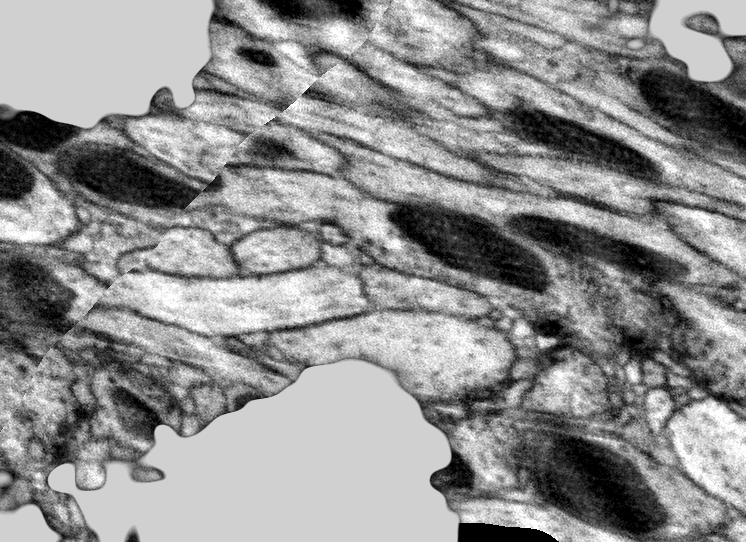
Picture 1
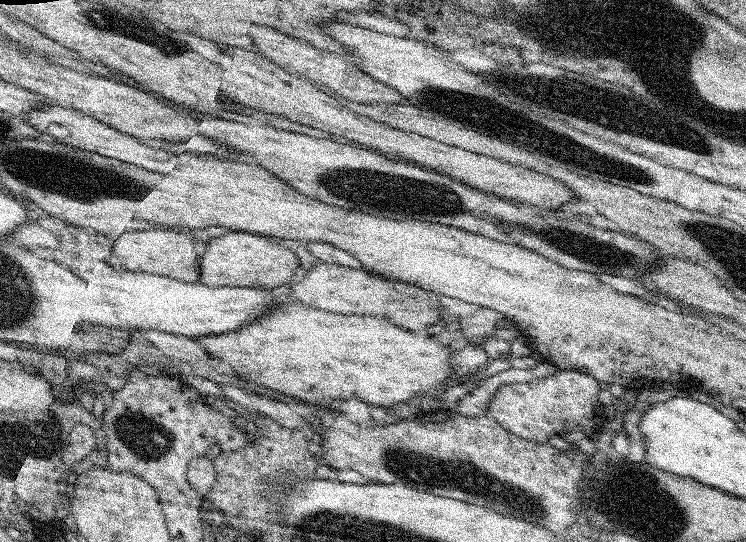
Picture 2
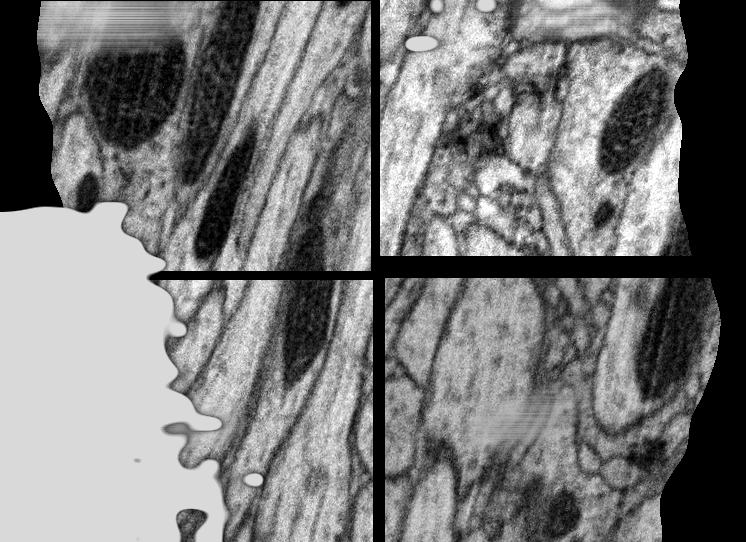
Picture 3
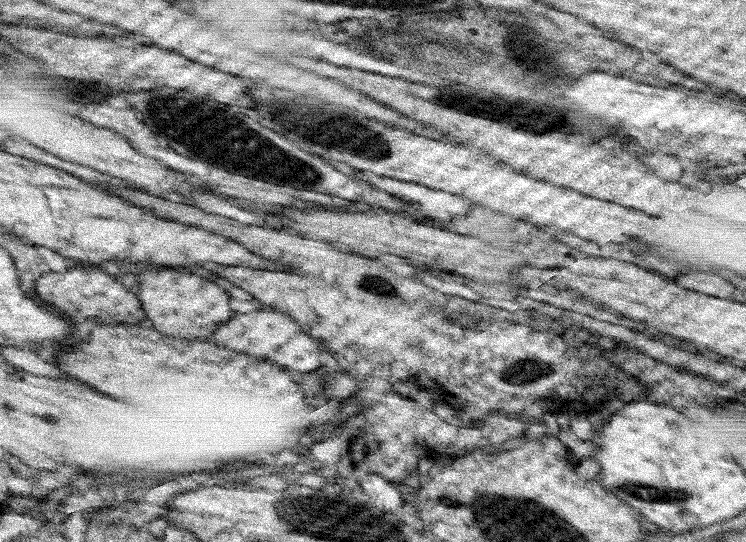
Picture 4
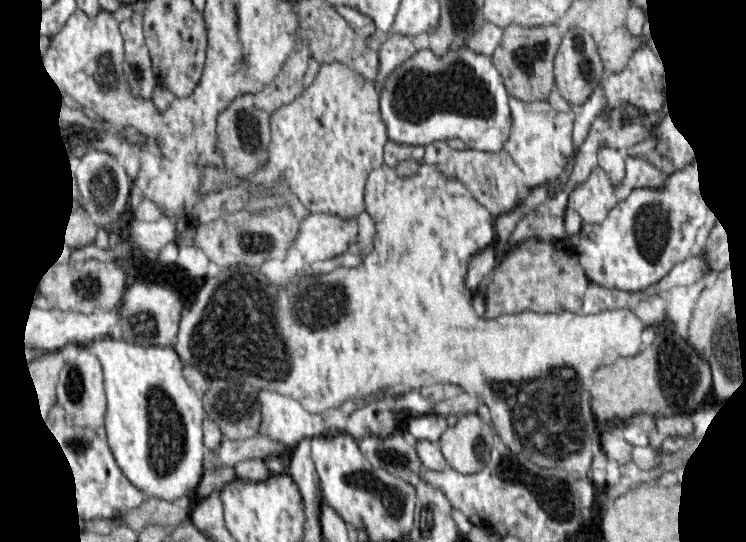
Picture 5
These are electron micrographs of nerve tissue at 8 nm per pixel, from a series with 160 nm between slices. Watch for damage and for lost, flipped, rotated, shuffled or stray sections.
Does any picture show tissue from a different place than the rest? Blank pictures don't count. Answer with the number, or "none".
5

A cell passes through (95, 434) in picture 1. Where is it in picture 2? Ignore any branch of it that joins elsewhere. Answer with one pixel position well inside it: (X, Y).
(157, 426)

